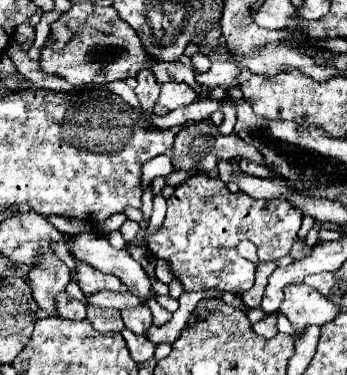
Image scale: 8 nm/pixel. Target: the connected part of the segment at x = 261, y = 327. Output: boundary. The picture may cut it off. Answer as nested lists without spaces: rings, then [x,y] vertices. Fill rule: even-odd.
[[[268,314],[264,320],[256,322],[252,328],[254,328],[254,332],[256,332],[258,336],[262,336],[262,338],[272,338],[272,336],[276,336],[276,334],[278,334],[276,314]]]

